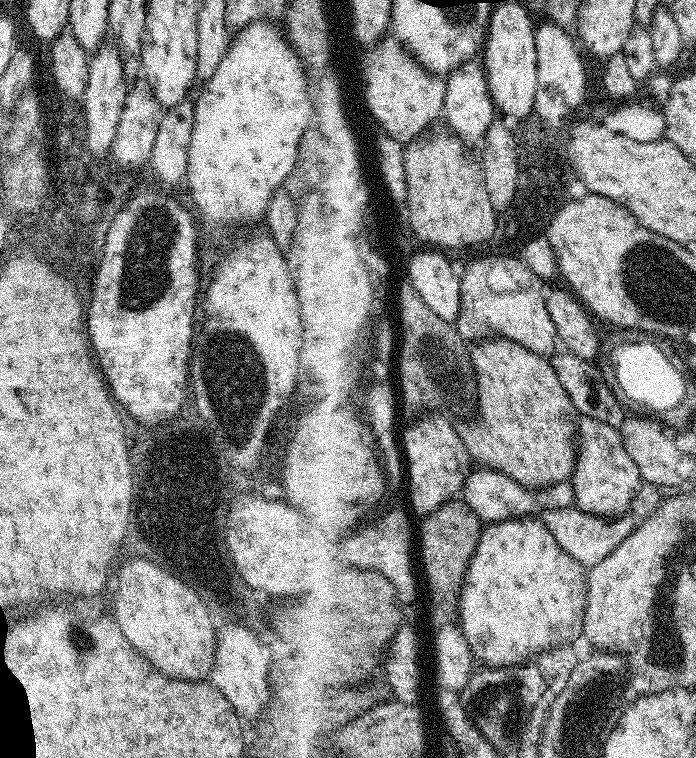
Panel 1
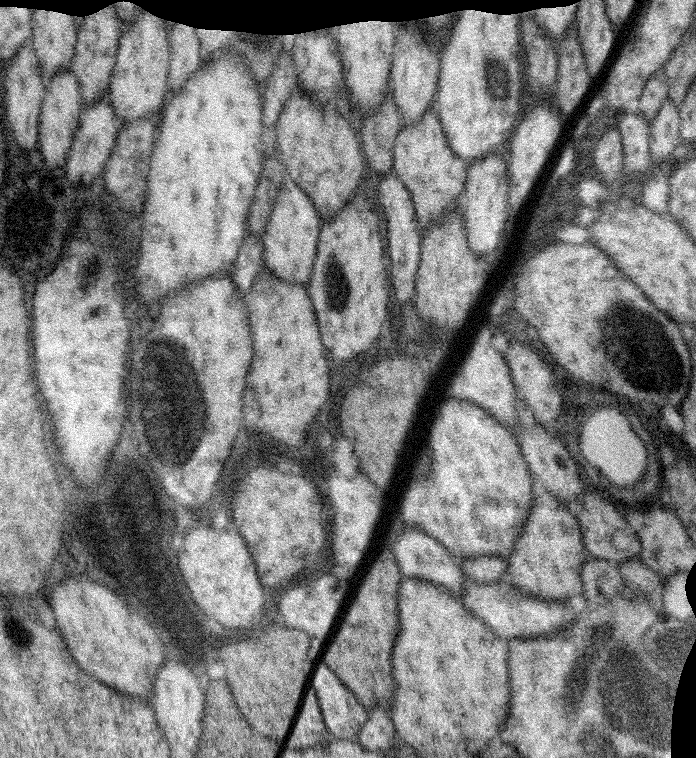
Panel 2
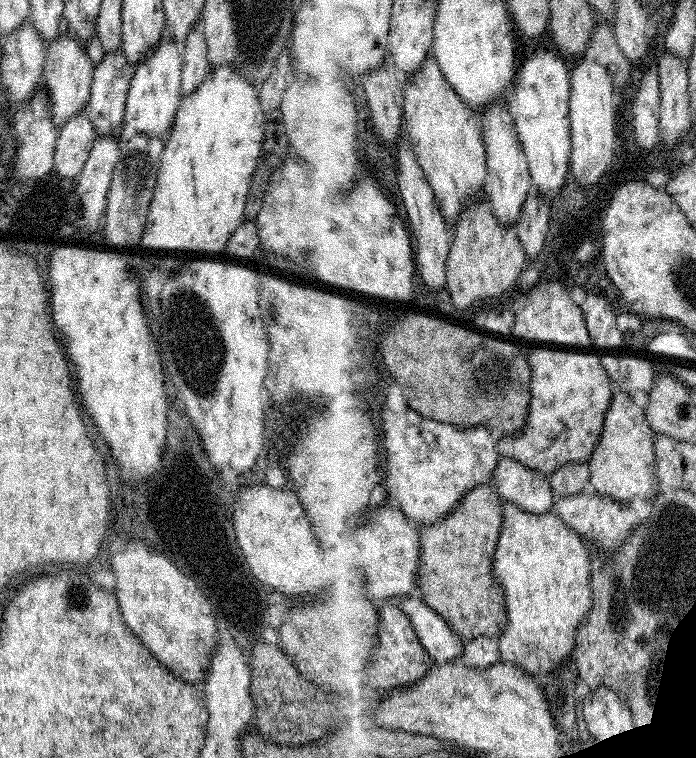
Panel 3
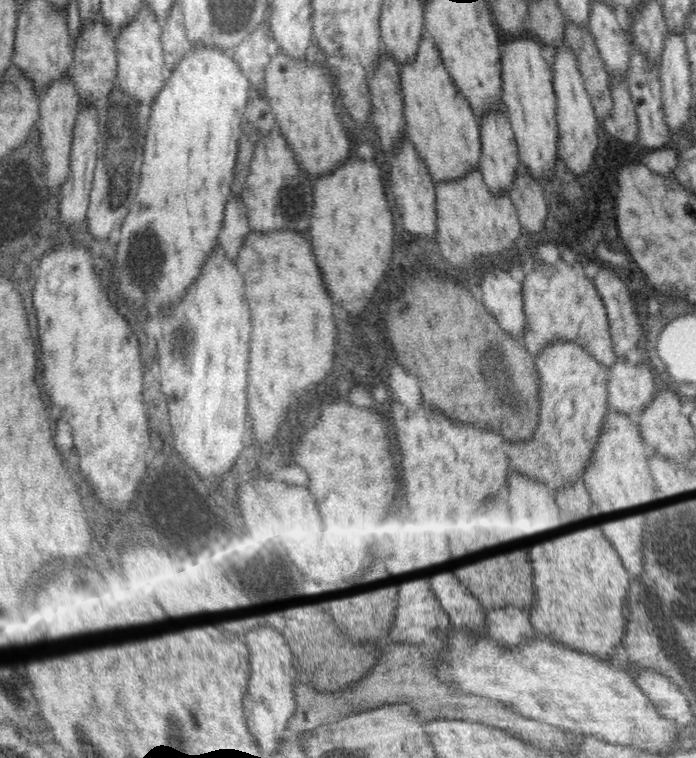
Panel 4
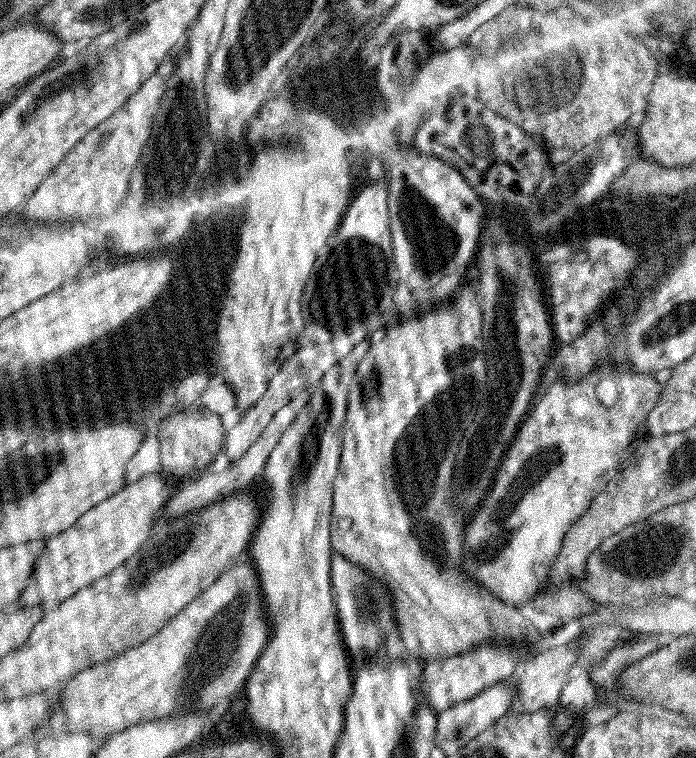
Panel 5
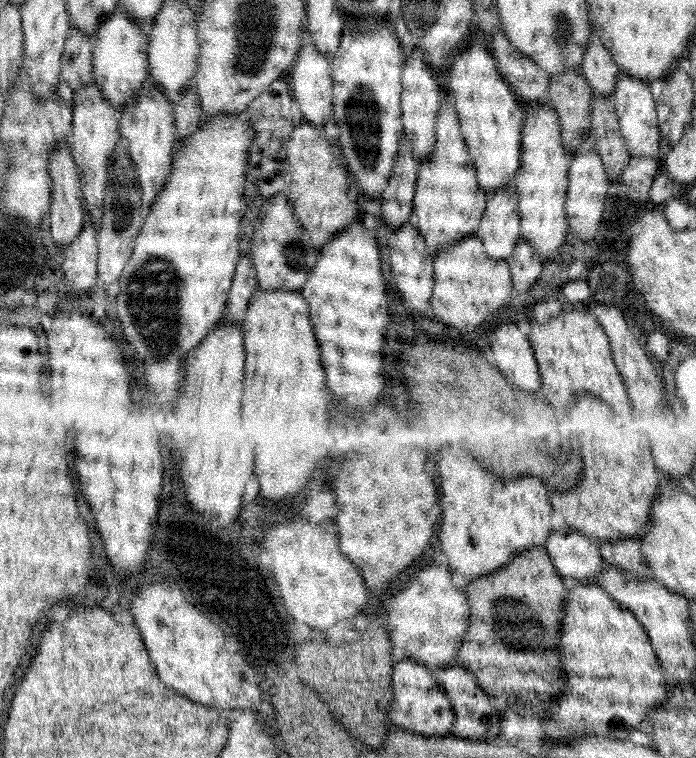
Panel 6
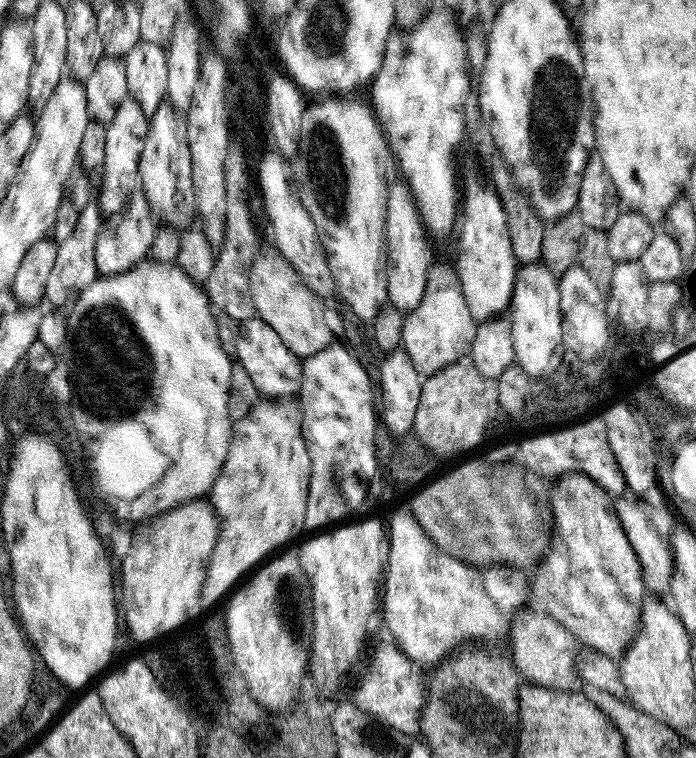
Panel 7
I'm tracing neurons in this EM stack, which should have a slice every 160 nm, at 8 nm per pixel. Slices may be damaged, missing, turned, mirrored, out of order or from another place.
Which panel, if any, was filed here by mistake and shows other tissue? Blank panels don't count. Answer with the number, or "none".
5

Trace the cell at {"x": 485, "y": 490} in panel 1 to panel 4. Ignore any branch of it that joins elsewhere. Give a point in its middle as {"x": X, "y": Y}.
{"x": 534, "y": 507}

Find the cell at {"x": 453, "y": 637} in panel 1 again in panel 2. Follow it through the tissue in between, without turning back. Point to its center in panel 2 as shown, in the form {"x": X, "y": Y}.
{"x": 380, "y": 734}

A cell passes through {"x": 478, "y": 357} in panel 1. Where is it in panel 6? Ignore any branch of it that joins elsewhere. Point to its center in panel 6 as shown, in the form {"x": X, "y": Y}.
{"x": 613, "y": 496}

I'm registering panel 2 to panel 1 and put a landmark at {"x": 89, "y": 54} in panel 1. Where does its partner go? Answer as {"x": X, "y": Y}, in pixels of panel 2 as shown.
{"x": 50, "y": 36}

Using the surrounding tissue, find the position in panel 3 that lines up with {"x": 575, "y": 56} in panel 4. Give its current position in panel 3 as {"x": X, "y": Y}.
{"x": 608, "y": 92}

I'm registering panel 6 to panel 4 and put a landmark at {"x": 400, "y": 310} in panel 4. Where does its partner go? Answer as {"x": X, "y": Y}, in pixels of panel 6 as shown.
{"x": 390, "y": 347}

